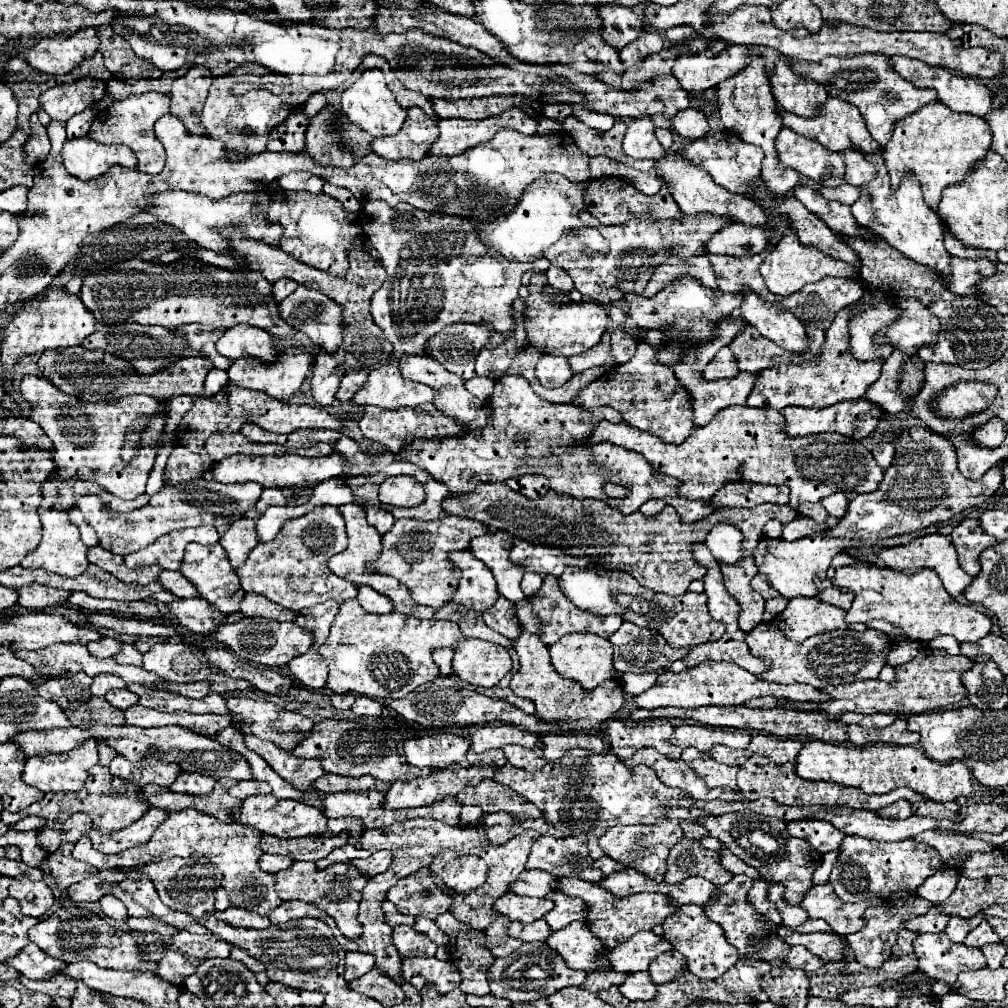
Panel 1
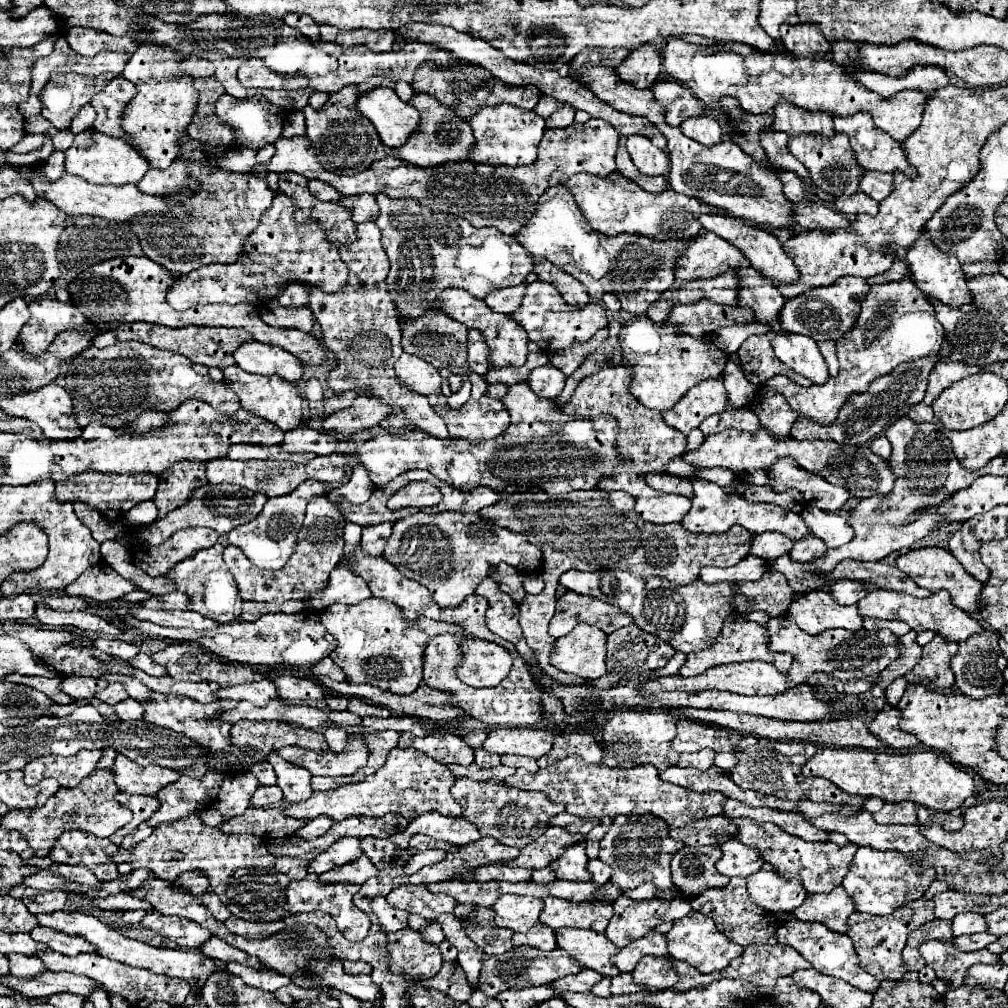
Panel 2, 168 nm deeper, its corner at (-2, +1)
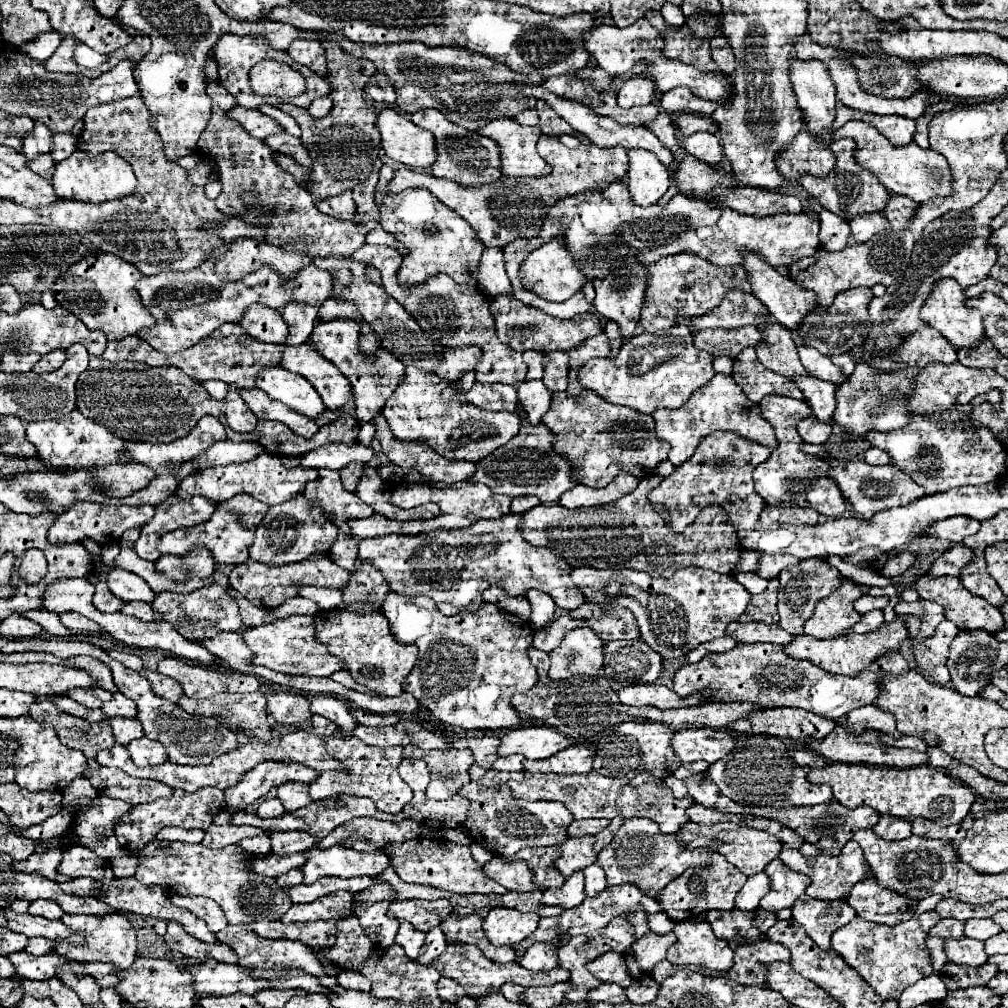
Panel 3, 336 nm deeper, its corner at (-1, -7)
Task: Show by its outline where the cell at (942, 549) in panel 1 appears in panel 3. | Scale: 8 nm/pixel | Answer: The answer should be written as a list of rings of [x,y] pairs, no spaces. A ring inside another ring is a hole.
[[[921,573],[913,581],[913,589],[919,593],[921,599],[939,603],[945,609],[945,617],[949,621],[953,621],[959,629],[983,629],[983,631],[995,633],[1003,627],[1003,617],[1001,617],[999,609],[993,607],[991,603],[983,601],[981,597],[973,595],[971,591],[967,591],[957,577],[933,577],[929,573]]]

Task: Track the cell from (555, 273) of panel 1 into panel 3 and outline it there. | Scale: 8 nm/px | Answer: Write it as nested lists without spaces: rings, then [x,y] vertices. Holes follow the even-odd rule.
[[[613,181],[605,189],[595,189],[595,191],[583,191],[575,195],[561,197],[551,209],[549,215],[545,217],[543,229],[537,233],[537,237],[531,239],[519,239],[507,245],[503,249],[505,253],[505,269],[507,277],[511,279],[515,299],[535,305],[547,315],[559,317],[559,319],[571,319],[579,313],[587,313],[593,307],[593,297],[595,289],[591,281],[583,285],[583,289],[563,301],[563,303],[549,303],[535,293],[531,293],[523,286],[519,279],[519,267],[523,265],[525,257],[553,239],[555,235],[563,233],[567,241],[567,249],[573,253],[573,257],[579,261],[581,269],[589,279],[595,277],[605,277],[609,271],[613,271],[619,265],[609,265],[617,263],[617,259],[623,259],[625,263],[631,261],[641,261],[641,263],[655,263],[661,257],[675,255],[681,251],[691,251],[701,257],[707,257],[715,265],[741,265],[739,249],[751,249],[755,253],[761,253],[771,261],[771,265],[791,265],[799,261],[799,257],[809,257],[819,249],[819,221],[807,217],[805,213],[801,215],[775,215],[775,217],[751,217],[751,215],[741,215],[735,213],[733,209],[727,207],[711,207],[705,201],[691,199],[685,195],[675,195],[667,207],[659,205],[635,205],[629,189],[623,181]],[[639,243],[639,245],[635,245]],[[587,259],[595,259],[595,263],[587,263]]]

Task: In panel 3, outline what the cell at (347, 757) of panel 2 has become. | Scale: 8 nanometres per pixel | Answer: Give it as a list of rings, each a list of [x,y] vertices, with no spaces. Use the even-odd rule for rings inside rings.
[[[263,761],[243,781],[239,781],[235,787],[225,791],[225,809],[229,813],[237,813],[249,805],[253,805],[257,799],[261,799],[269,787],[277,787],[287,781],[303,781],[313,783],[317,779],[315,769],[305,767],[301,763],[281,763],[281,761]]]

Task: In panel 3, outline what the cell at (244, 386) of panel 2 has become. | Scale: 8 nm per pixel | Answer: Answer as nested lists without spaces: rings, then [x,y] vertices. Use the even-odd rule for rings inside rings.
[[[229,385],[229,391],[227,391],[225,401],[227,401],[227,409],[225,409],[227,425],[233,431],[237,431],[237,433],[251,433],[255,429],[257,417],[253,415],[253,411],[243,401],[241,389],[235,387],[235,385]]]

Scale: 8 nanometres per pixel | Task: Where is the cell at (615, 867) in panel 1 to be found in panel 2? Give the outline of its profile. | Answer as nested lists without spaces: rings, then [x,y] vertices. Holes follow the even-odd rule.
[[[590,859],[590,861],[588,861],[588,871],[592,873],[592,881],[596,881],[598,885],[608,883],[608,881],[610,881],[610,875],[612,875],[610,865],[602,863],[600,859]]]

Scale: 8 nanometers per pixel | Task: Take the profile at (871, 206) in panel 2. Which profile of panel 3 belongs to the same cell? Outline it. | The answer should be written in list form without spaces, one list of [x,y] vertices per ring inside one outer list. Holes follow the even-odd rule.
[[[861,213],[849,221],[851,235],[857,243],[869,241],[875,233],[889,229],[889,221],[881,213]]]

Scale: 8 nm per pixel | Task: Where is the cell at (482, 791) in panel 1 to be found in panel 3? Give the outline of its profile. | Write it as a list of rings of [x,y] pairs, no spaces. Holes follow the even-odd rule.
[[[469,783],[459,793],[471,801],[465,829],[469,837],[475,843],[481,843],[485,849],[489,849],[495,855],[511,857],[521,849],[537,849],[537,847],[549,847],[557,845],[567,837],[567,825],[573,821],[571,813],[567,813],[565,805],[559,805],[555,801],[523,801],[515,799],[509,791],[507,783],[495,785],[495,787],[483,787],[477,783]]]

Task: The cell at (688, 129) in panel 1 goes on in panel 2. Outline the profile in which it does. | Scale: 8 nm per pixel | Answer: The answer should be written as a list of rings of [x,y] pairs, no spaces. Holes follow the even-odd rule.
[[[690,117],[680,125],[682,133],[702,145],[716,145],[722,139],[722,129],[718,125],[718,121],[710,119],[710,117]]]

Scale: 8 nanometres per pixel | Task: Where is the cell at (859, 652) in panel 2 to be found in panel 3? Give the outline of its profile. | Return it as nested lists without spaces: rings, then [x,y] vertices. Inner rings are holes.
[[[893,621],[893,623],[885,623],[879,633],[865,633],[865,635],[851,633],[845,637],[837,637],[837,639],[813,639],[805,635],[795,635],[791,643],[783,645],[783,651],[793,659],[807,659],[833,675],[855,677],[863,669],[871,667],[879,657],[887,653],[899,653],[903,641],[907,641],[907,629],[903,627],[901,621]]]

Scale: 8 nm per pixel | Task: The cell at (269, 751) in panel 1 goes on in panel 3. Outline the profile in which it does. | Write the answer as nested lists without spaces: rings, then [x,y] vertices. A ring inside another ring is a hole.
[[[287,781],[277,787],[277,799],[285,805],[285,811],[295,811],[301,809],[303,805],[311,803],[311,797],[307,793],[307,783],[297,783],[297,781]]]

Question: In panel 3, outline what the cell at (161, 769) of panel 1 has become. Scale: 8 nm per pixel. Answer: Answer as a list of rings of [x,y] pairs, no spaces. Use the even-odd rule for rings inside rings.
[[[99,767],[97,771],[91,771],[89,781],[101,795],[121,799],[131,805],[141,805],[159,797],[173,795],[173,789],[161,781],[129,777],[127,773],[115,767]]]

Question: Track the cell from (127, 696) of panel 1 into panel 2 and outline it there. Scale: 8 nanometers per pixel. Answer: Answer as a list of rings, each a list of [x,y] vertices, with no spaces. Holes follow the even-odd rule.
[[[126,699],[126,701],[120,701],[118,705],[114,705],[114,711],[120,721],[136,721],[136,719],[142,719],[144,705],[140,705],[140,701],[136,701],[136,699]]]

